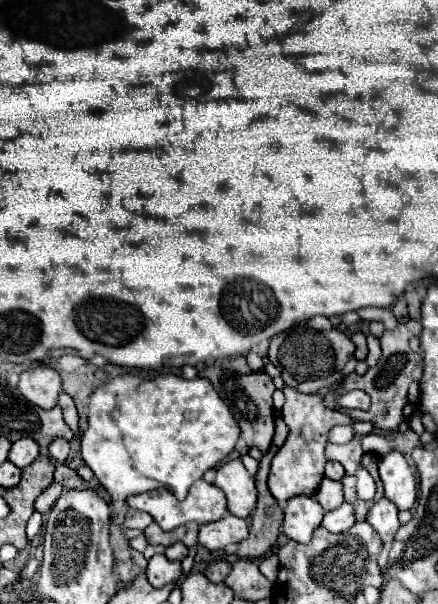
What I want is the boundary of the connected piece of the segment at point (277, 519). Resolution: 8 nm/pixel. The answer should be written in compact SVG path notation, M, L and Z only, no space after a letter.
M282 417L276 419L276 433L272 439L270 449L264 453L258 473L256 473L256 489L258 489L258 505L256 511L252 513L252 521L250 521L250 535L246 541L238 543L238 557L248 557L248 559L258 559L262 557L278 539L280 533L280 525L284 519L284 513L278 505L278 501L272 497L272 493L268 491L266 479L270 473L270 461L276 453L276 449L280 449L280 445L286 441L288 437L288 427L282 421Z

